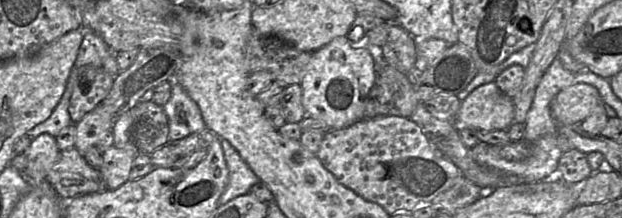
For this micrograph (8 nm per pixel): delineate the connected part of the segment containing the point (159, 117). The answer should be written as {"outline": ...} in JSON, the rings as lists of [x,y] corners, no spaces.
{"outline":[[[152,100],[139,102],[134,106],[134,118],[132,142],[138,153],[150,155],[169,143],[168,118],[163,107]]]}

